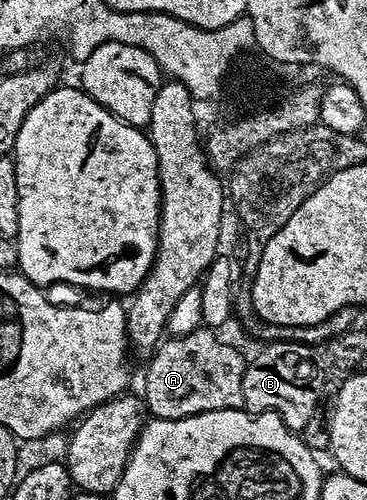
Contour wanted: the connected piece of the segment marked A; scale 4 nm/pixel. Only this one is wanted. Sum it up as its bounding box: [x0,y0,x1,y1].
[143,327,247,421]

